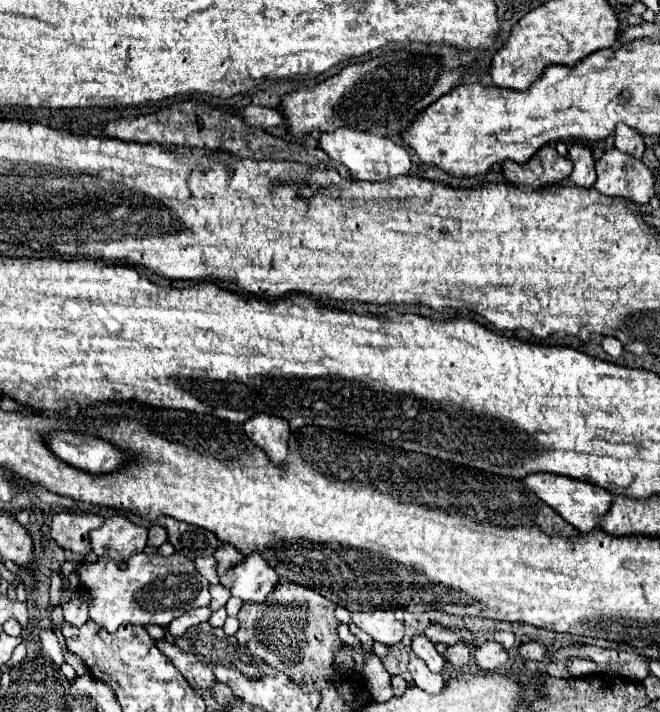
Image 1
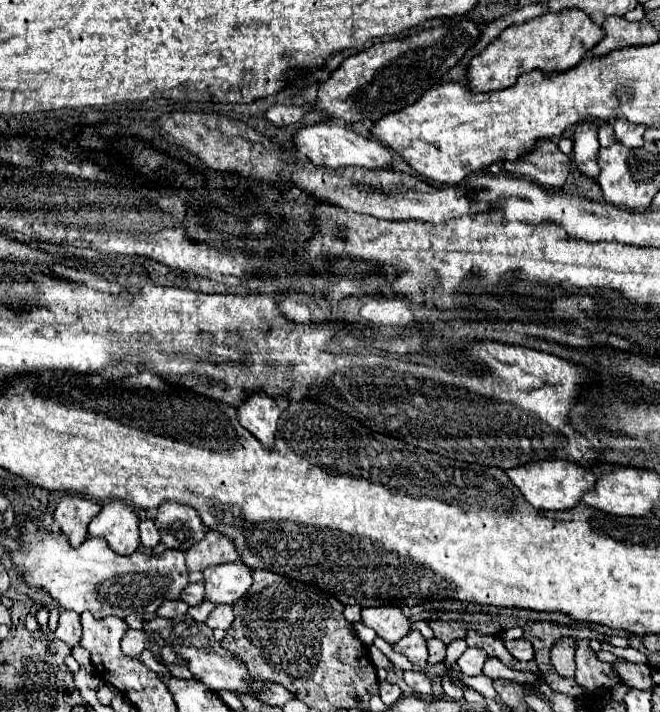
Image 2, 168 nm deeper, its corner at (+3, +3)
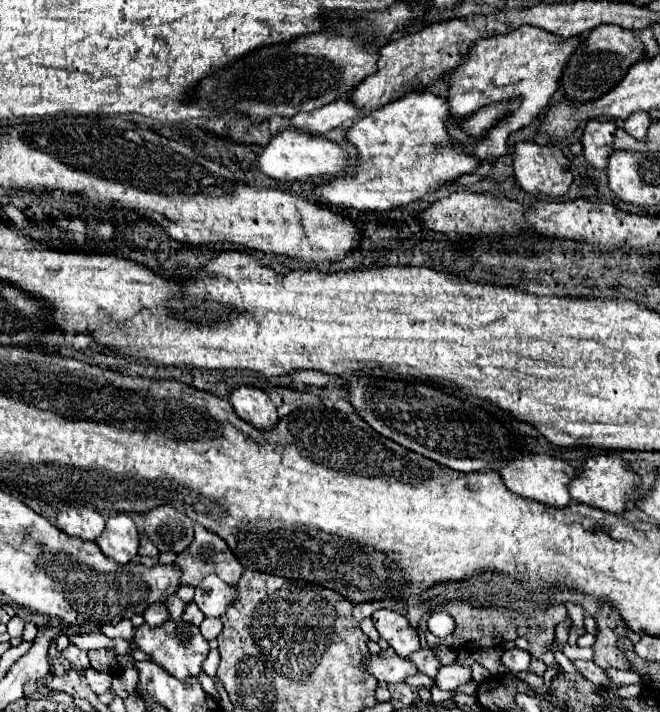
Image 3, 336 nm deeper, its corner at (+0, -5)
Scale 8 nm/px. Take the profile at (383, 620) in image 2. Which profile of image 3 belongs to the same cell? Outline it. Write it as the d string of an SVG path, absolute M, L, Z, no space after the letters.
M378 609L372 615L372 621L374 621L374 627L380 633L380 637L384 641L388 641L388 645L400 657L408 657L410 653L420 649L416 629L410 627L406 617L402 617L400 613L396 613L392 609Z

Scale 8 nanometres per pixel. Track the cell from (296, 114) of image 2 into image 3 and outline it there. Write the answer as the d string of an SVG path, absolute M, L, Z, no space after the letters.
M334 101L310 113L298 113L292 117L292 125L306 133L326 133L334 127L348 125L352 119L360 117L360 109L356 109L348 101Z

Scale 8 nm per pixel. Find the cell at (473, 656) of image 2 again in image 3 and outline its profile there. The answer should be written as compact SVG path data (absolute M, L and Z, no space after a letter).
M448 665L448 667L440 667L438 675L436 675L436 685L440 689L456 689L458 685L464 685L472 681L472 669L464 667L464 665Z

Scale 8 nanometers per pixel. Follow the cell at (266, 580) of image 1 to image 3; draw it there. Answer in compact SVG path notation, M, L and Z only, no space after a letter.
M208 575L196 587L194 603L206 617L222 617L226 609L236 603L236 597L238 597L236 585L228 585L216 575Z

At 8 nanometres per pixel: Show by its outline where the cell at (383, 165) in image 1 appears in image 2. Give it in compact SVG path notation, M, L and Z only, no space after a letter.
M317 123L311 127L301 127L295 137L293 145L303 159L309 159L313 165L327 165L331 169L339 167L365 167L365 169L387 169L391 165L391 151L383 147L375 139L365 139L351 129L345 129L337 123Z

